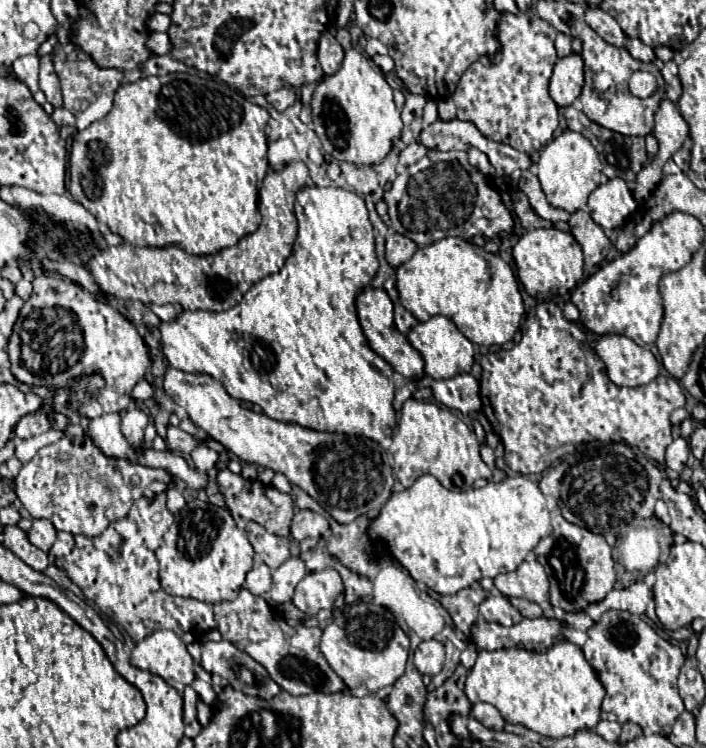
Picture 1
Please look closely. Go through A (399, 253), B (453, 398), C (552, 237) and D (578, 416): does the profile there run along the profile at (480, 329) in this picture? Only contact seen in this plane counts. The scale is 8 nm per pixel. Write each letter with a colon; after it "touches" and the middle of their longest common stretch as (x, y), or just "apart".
A: touches (408, 259)
B: apart
C: touches (517, 276)
D: touches (524, 321)

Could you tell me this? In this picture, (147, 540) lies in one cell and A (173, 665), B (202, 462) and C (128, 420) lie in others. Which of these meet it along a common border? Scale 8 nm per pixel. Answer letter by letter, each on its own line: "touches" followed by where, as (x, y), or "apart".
A: touches (159, 630)
B: apart
C: apart

